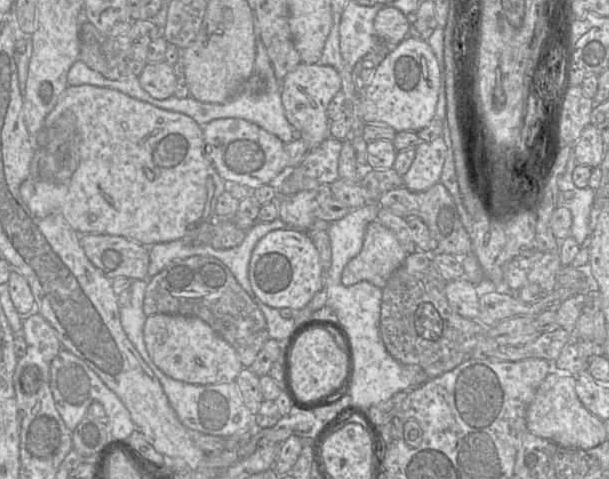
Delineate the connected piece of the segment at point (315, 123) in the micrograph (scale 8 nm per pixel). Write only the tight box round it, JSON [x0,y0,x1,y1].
[281,62,340,150]

